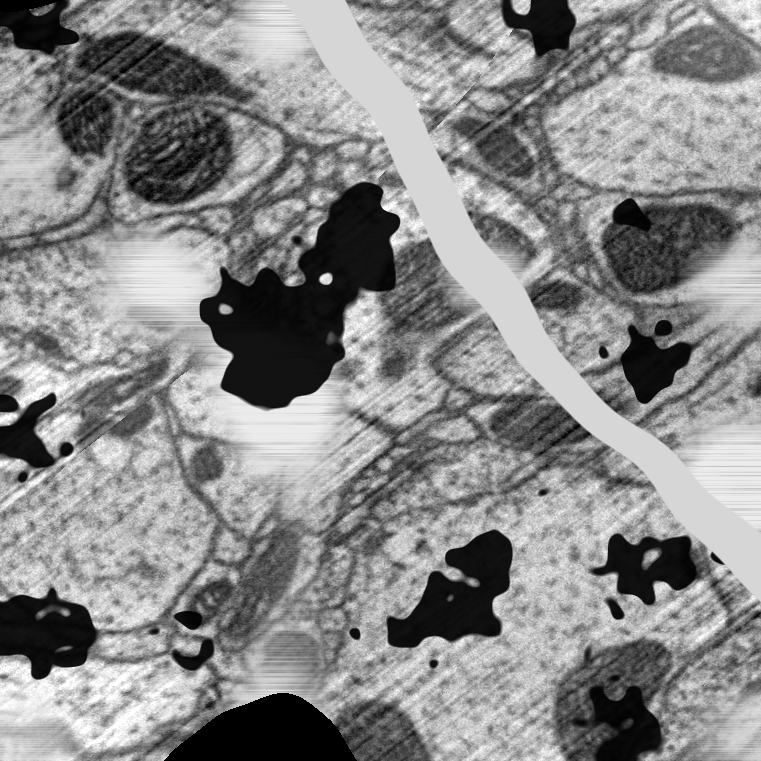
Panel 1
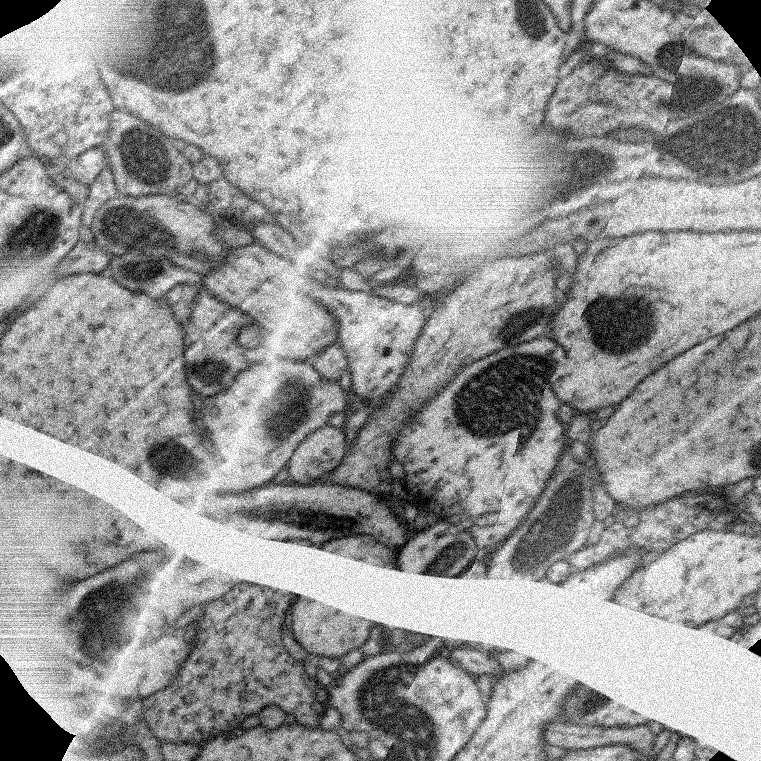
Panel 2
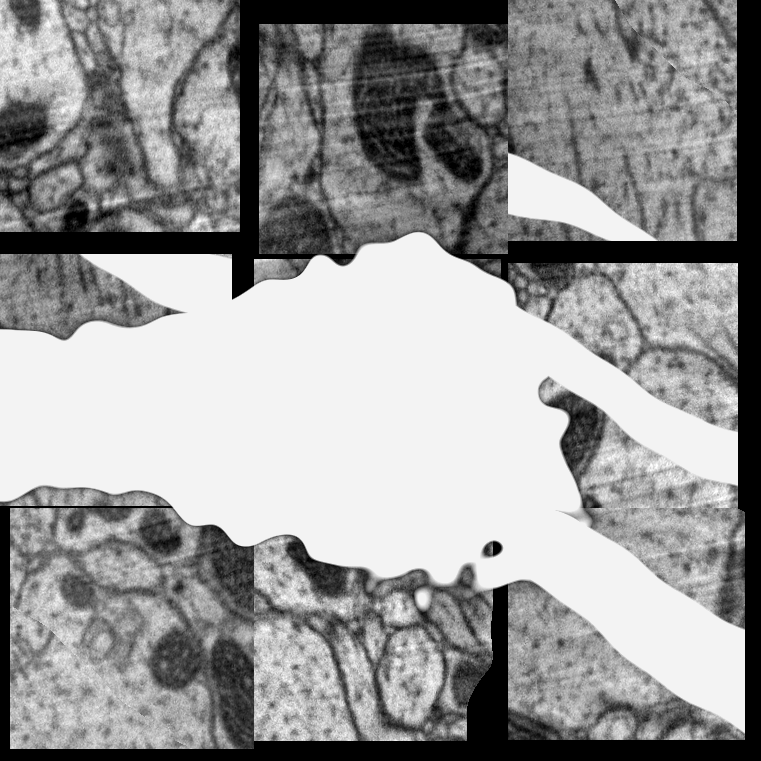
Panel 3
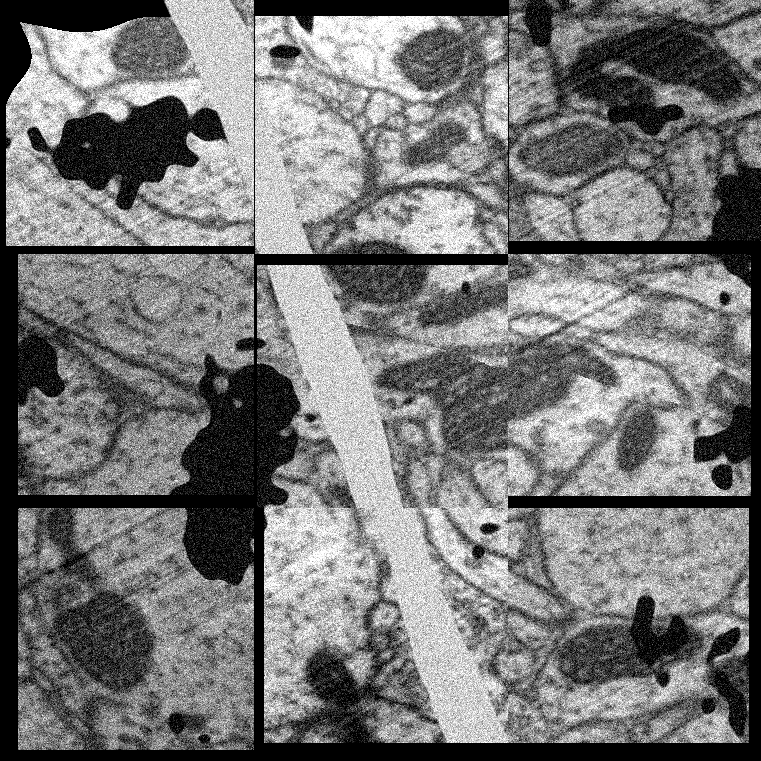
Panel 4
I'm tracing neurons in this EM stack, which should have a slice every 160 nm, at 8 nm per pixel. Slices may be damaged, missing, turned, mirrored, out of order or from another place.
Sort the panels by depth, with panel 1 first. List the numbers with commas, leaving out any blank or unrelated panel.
1, 2, 4, 3

